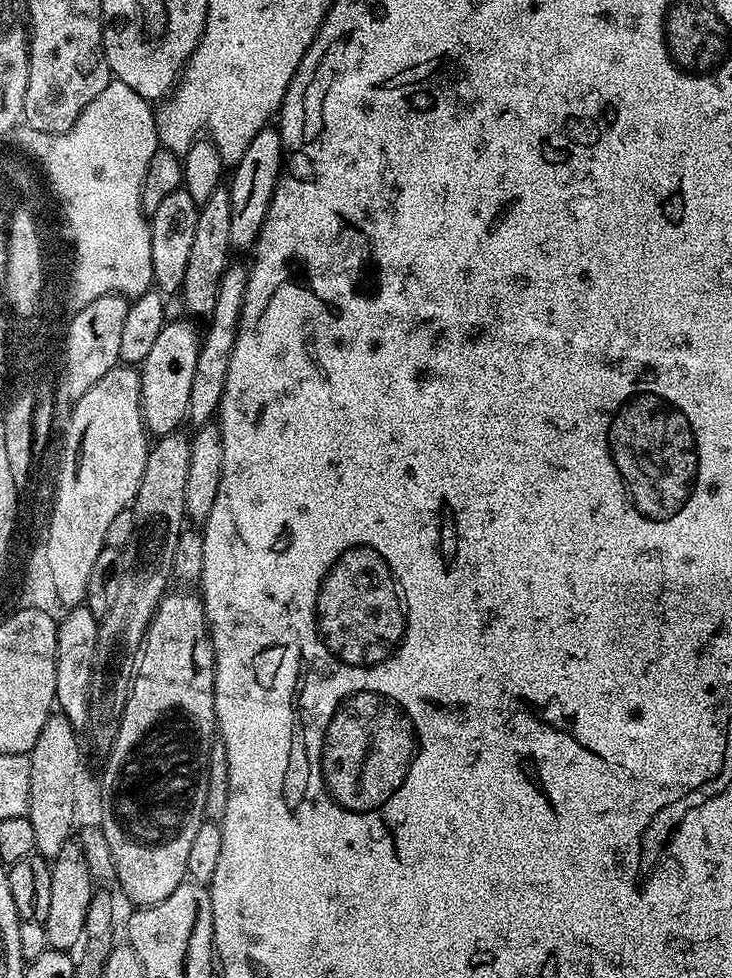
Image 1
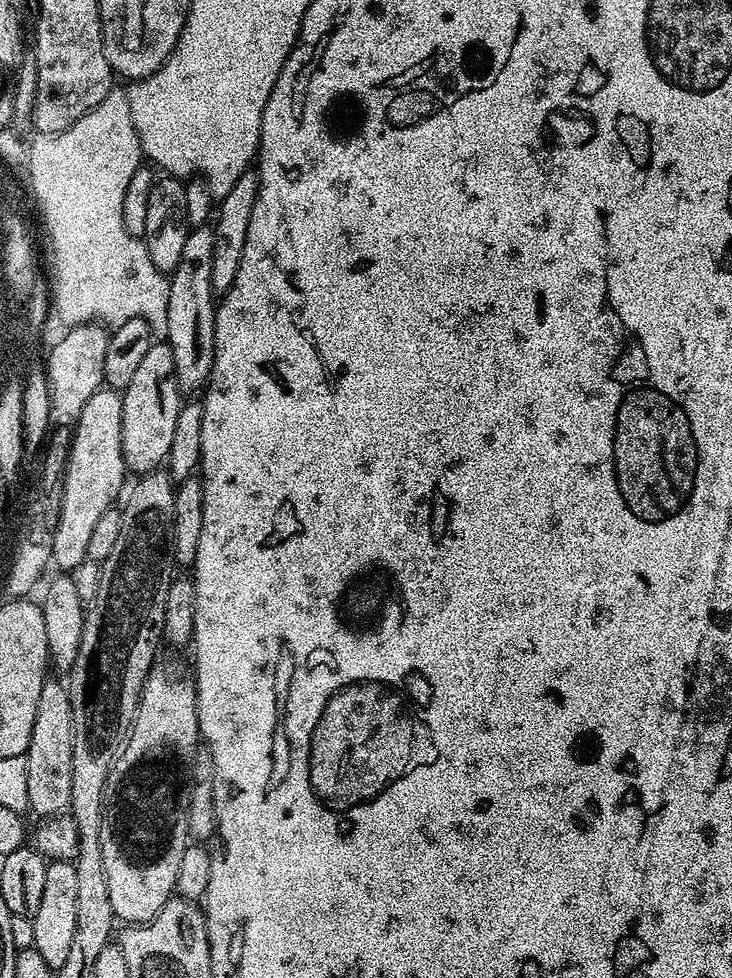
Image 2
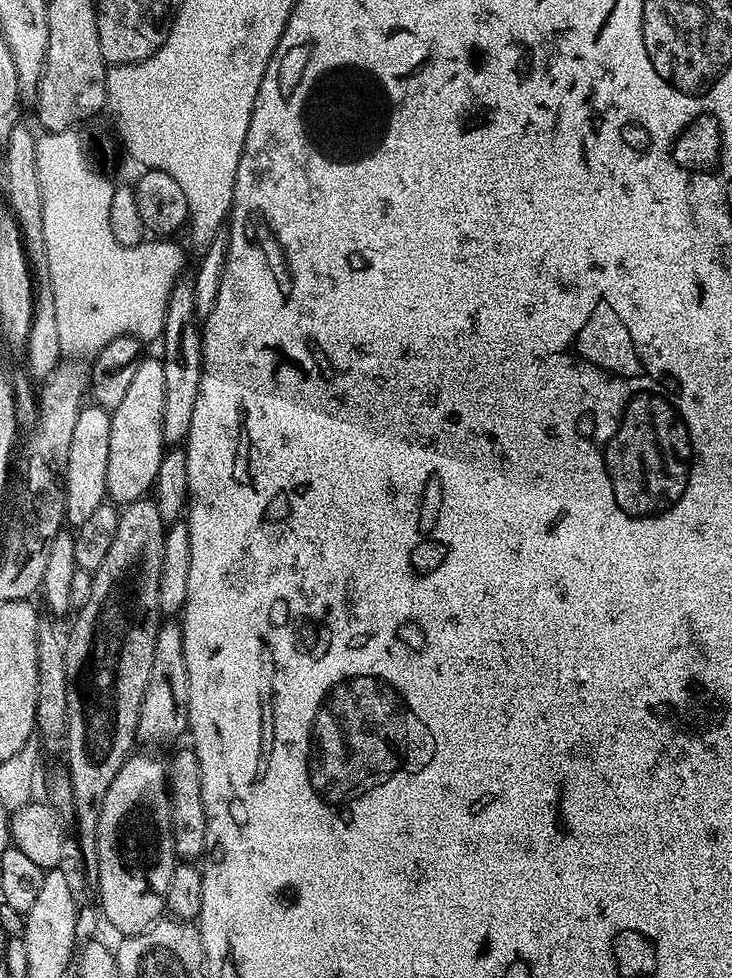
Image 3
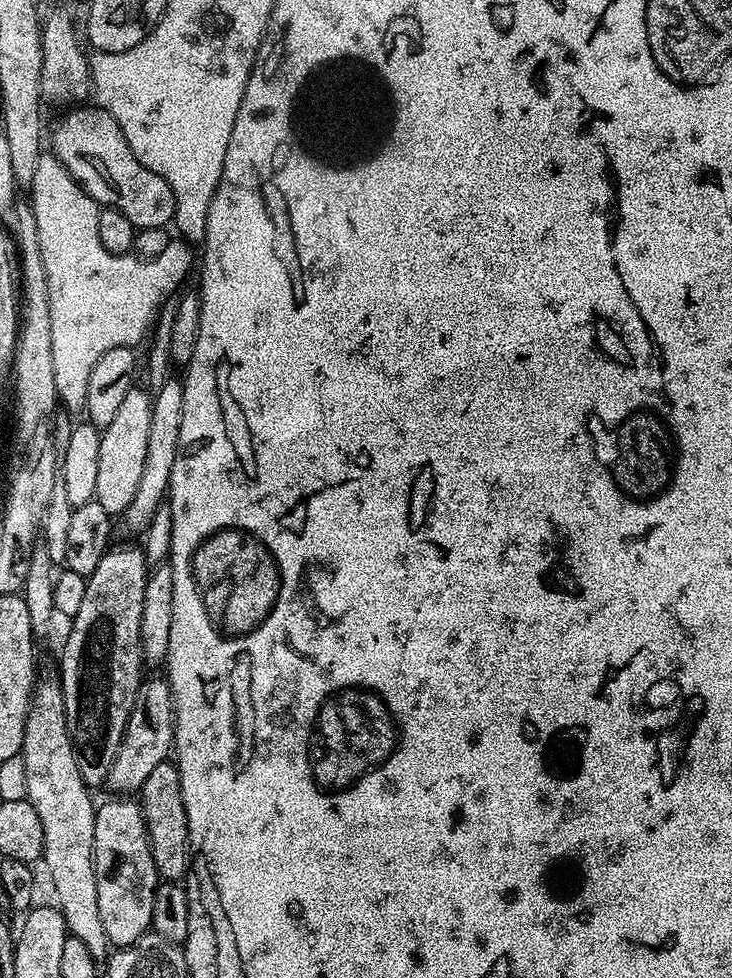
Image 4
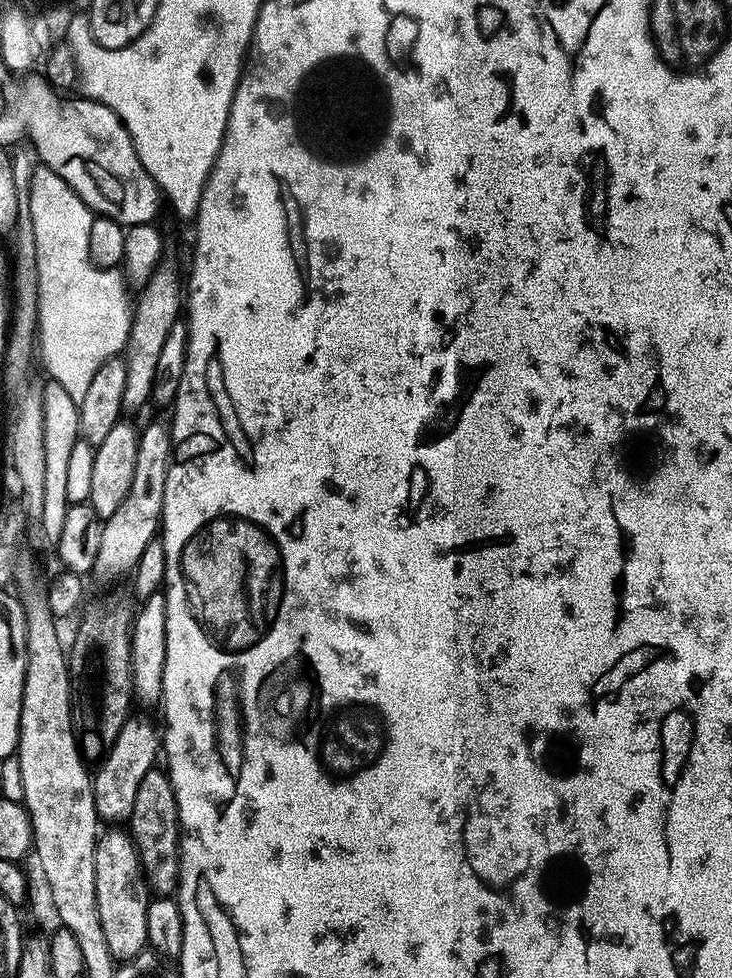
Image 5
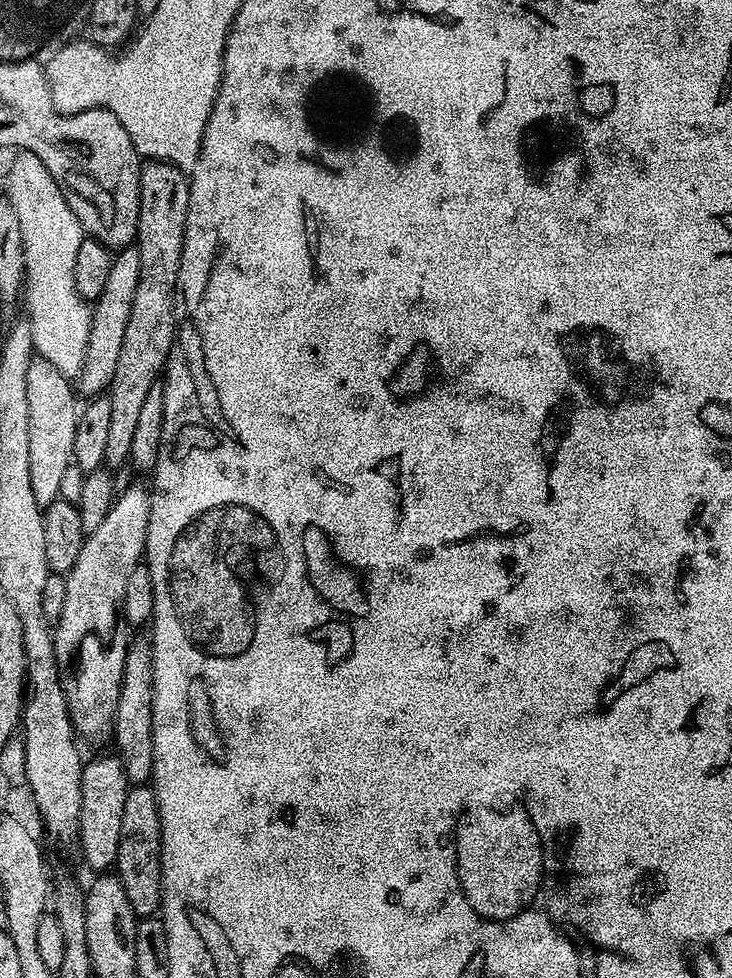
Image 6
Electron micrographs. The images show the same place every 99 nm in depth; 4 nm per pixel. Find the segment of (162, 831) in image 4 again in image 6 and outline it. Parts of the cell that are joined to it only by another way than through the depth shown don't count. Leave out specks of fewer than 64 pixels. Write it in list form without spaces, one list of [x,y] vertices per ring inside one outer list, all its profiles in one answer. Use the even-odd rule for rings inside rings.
[[[148,786],[129,787],[126,794],[126,806],[122,806],[122,834],[118,842],[118,854],[114,865],[115,875],[122,882],[122,890],[126,890],[126,898],[130,898],[130,906],[137,917],[155,916],[161,911],[164,899],[164,873],[162,871],[162,822],[156,801],[156,793]]]

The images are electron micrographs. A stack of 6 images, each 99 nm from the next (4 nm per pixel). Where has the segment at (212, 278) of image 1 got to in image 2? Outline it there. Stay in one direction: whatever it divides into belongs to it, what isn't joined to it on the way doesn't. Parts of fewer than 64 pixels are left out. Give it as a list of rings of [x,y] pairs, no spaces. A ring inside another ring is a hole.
[[[211,227],[191,229],[182,245],[182,258],[170,274],[166,302],[166,343],[174,354],[174,370],[181,393],[201,393],[207,387],[214,366],[216,309],[218,294],[210,286],[214,266],[215,231]]]

